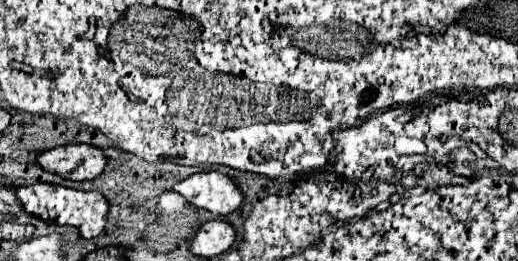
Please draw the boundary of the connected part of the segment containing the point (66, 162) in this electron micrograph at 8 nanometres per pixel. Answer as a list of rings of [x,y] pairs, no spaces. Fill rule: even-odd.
[[[66,144],[46,150],[38,158],[40,166],[48,172],[62,174],[70,180],[92,180],[100,176],[108,164],[102,148],[92,144]]]

